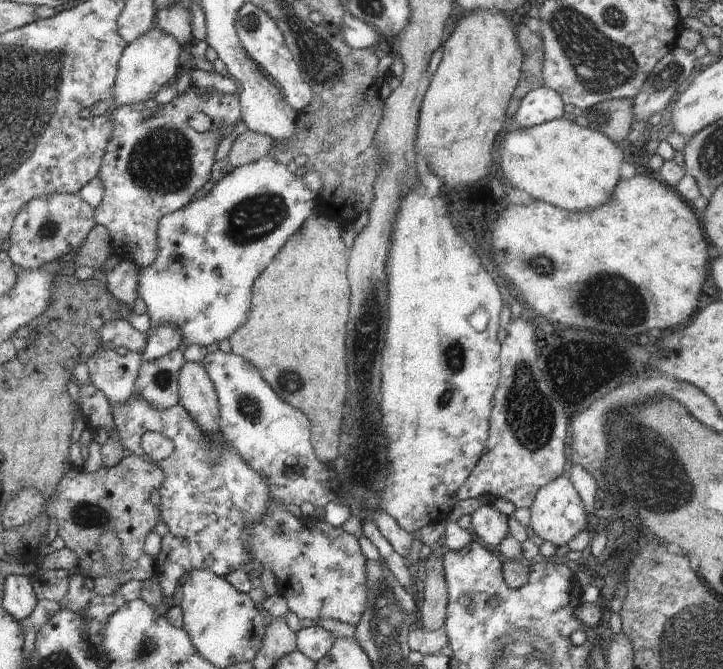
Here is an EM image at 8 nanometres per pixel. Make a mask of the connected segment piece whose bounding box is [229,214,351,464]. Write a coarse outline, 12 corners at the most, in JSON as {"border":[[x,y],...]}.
{"border":[[310,215],[229,338],[333,464],[351,290],[339,224]]}

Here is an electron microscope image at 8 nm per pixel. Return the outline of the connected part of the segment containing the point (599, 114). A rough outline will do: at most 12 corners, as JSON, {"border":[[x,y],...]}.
{"border":[[610,99],[571,118],[611,141],[634,123],[632,99]]}

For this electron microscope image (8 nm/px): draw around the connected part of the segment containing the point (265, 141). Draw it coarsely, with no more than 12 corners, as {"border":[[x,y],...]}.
{"border":[[248,129],[226,159],[236,168],[271,151],[273,140]]}

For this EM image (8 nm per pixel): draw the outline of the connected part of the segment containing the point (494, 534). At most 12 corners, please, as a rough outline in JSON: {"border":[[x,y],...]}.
{"border":[[483,504],[470,525],[497,548],[509,535],[508,516]]}

